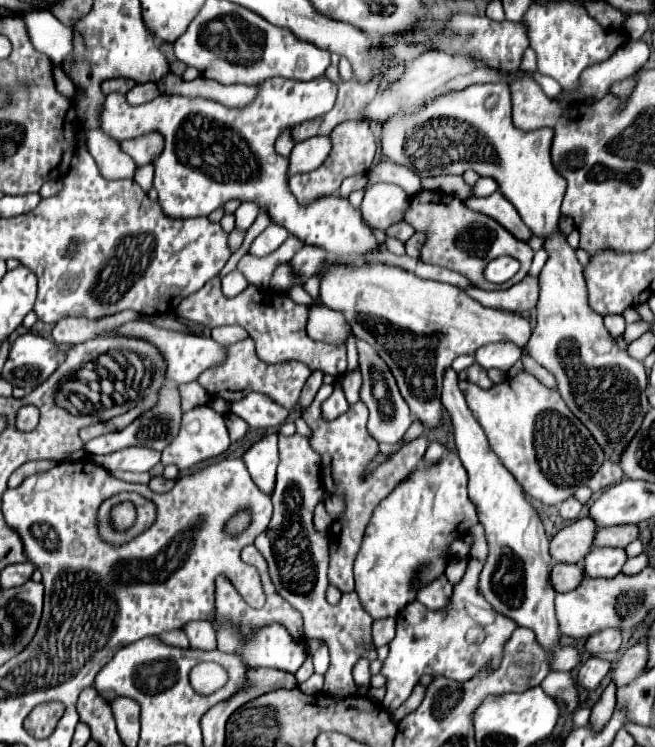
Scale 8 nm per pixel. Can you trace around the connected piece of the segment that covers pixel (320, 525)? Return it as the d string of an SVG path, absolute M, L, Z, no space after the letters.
M320 501L314 509L314 529L316 531L328 531L328 527L330 527L330 517L326 515L324 501Z

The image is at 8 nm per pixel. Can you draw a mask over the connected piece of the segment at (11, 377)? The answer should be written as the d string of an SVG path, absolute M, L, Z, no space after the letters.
M20 335L12 347L10 357L2 369L2 377L26 393L42 385L60 363L60 347L40 335Z

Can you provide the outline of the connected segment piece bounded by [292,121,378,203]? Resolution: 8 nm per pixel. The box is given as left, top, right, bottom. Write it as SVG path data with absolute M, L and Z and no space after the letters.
M344 121L344 123L340 123L330 133L330 141L332 141L332 151L318 169L292 175L292 193L298 199L298 203L310 203L322 195L334 195L340 189L340 183L344 177L356 175L362 171L366 173L376 157L378 147L376 147L376 139L374 139L374 133L372 133L368 121Z

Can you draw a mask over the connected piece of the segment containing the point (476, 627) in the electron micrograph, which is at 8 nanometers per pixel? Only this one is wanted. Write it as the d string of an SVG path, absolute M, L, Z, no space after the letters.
M476 523L470 527L468 535L472 537L470 559L464 577L454 585L452 597L444 609L432 611L424 607L420 601L412 601L408 609L396 617L396 637L390 643L390 653L382 663L382 675L388 679L386 697L382 705L386 711L398 709L410 696L418 679L426 675L426 671L436 671L438 675L446 675L454 681L470 681L484 667L496 669L502 661L504 645L516 631L516 623L498 611L484 599L478 591L478 577L488 557L488 547L484 539L484 527Z

